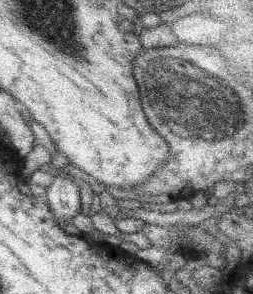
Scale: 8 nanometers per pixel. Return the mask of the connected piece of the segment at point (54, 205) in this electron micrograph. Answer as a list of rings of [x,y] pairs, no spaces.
[[[56,176],[45,188],[43,200],[46,202],[56,223],[71,223],[72,217],[80,210],[78,184],[68,178]]]

